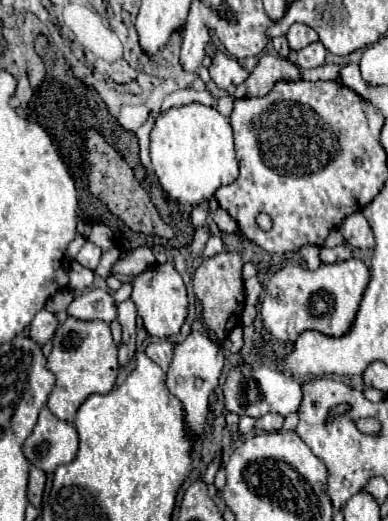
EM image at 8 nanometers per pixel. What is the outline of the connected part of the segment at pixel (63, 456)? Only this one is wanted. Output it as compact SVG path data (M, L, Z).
M42 408L32 434L24 440L22 452L32 466L50 474L76 458L78 432L74 424L62 422L48 408Z

